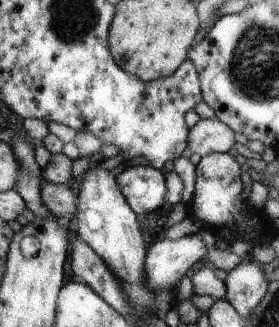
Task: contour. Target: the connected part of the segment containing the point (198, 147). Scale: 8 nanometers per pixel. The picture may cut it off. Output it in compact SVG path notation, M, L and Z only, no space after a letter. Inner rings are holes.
M216 118L201 119L188 133L188 147L195 159L211 153L228 153L235 144L234 131Z

